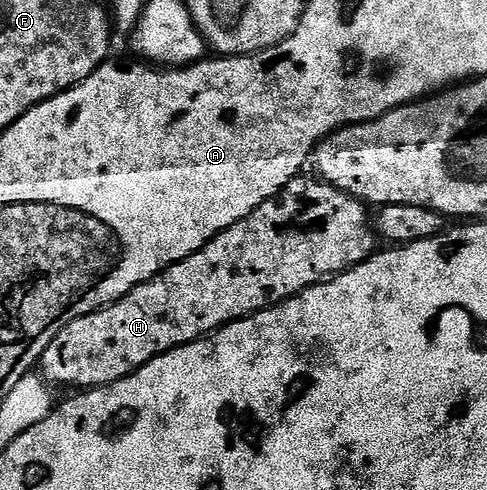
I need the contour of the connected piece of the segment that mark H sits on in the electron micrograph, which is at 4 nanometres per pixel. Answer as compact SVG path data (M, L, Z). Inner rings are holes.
M307 176L295 177L293 181L286 183L286 187L282 187L282 191L278 191L278 195L266 199L266 203L262 203L257 209L250 211L250 215L246 215L246 219L234 223L229 229L207 241L194 255L168 266L154 279L136 285L127 295L122 299L118 299L114 304L106 305L103 309L95 309L92 313L87 313L70 323L66 323L66 327L62 327L62 331L58 331L58 335L48 344L46 351L40 356L38 362L39 376L43 377L49 386L73 385L73 390L76 391L87 391L102 385L109 385L126 375L130 375L134 370L141 369L143 365L150 363L150 359L154 359L166 351L182 347L186 343L196 341L199 337L209 336L223 325L229 325L231 321L240 321L244 317L249 317L252 313L260 313L263 309L273 309L274 306L281 305L283 301L289 301L291 297L296 296L303 289L308 289L311 285L318 285L321 281L331 279L338 273L346 273L356 265L361 265L362 262L367 261L373 253L377 252L378 238L370 224L370 213L367 213L369 210L366 208L365 202L359 201L358 198L352 197L348 193L343 193L340 189L335 189L333 185L326 185L319 179L313 179L311 176L308 176L308 178Z

